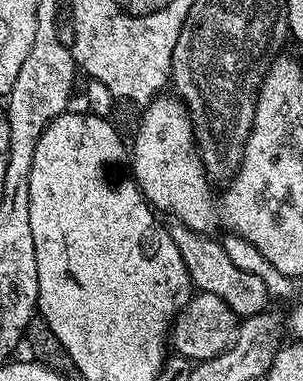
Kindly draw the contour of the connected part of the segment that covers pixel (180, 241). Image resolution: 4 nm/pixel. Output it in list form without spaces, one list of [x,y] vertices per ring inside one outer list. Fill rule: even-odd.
[[[176,221],[170,222],[168,228],[175,245],[179,245],[179,253],[183,256],[183,263],[187,265],[187,273],[198,292],[219,297],[238,317],[257,315],[270,306],[268,303],[271,303],[271,296],[263,278],[236,268],[228,256],[224,242],[216,243],[212,234],[192,231]]]

